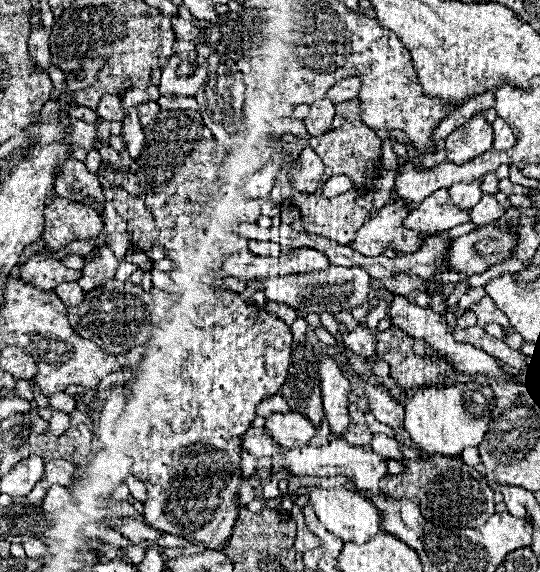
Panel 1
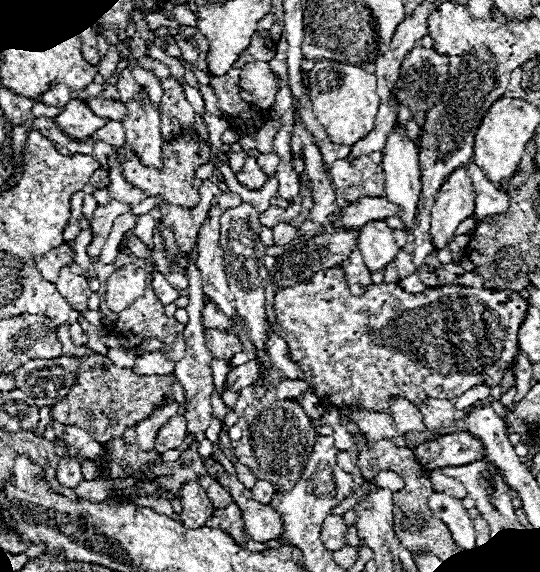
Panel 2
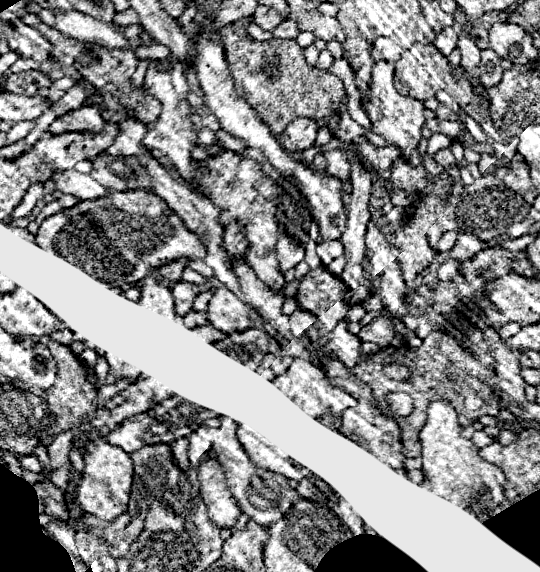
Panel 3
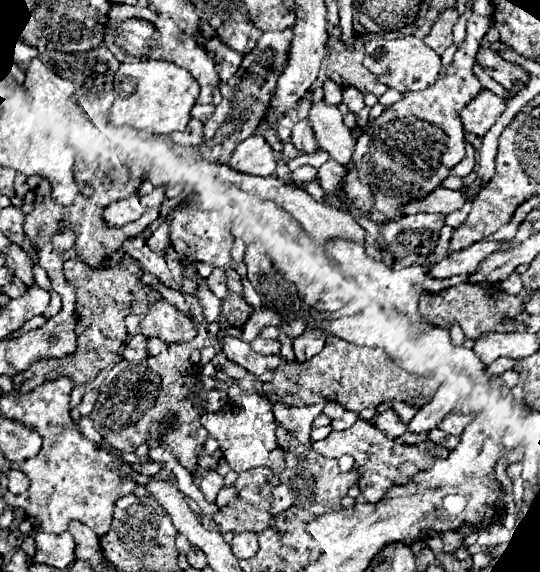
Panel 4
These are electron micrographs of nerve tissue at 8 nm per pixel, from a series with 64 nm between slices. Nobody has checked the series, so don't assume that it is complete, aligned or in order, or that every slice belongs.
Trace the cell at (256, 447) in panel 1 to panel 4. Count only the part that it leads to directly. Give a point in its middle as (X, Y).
(302, 137)

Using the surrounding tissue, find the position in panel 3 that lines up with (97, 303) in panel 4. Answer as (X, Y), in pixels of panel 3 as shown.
(466, 307)

